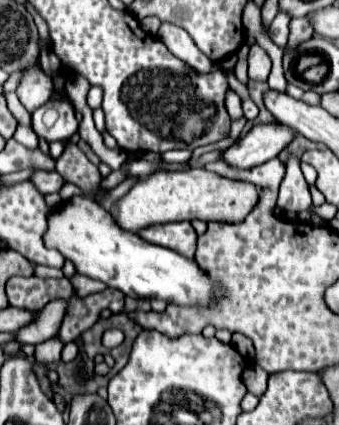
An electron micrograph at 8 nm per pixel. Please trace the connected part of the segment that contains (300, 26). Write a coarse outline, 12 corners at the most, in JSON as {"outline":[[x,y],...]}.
{"outline":[[293,19],[289,25],[289,47],[305,43],[313,35],[309,19]]}

